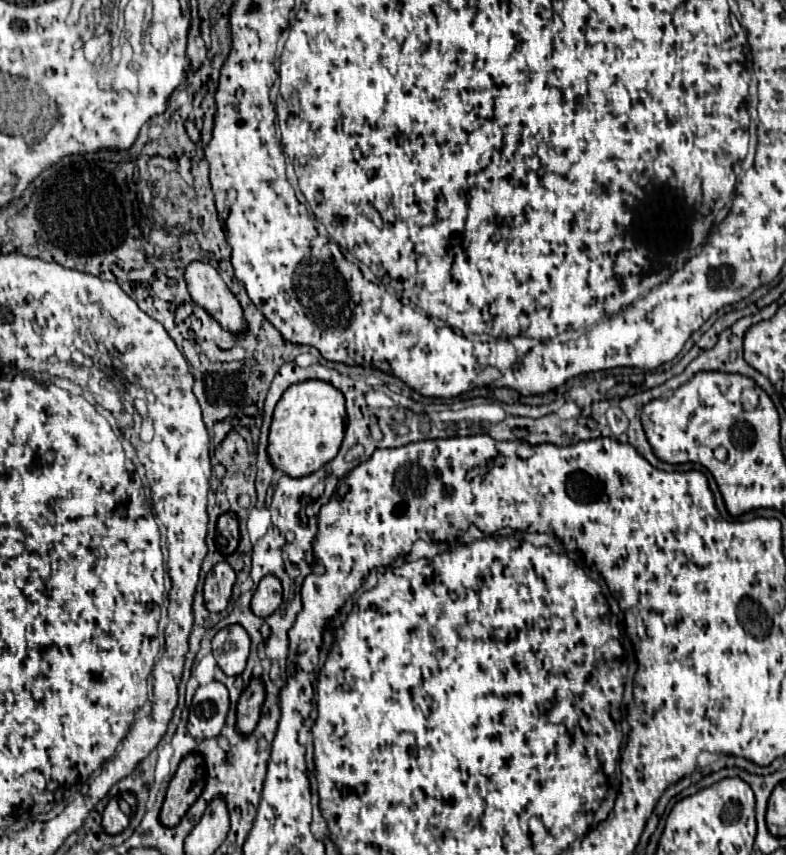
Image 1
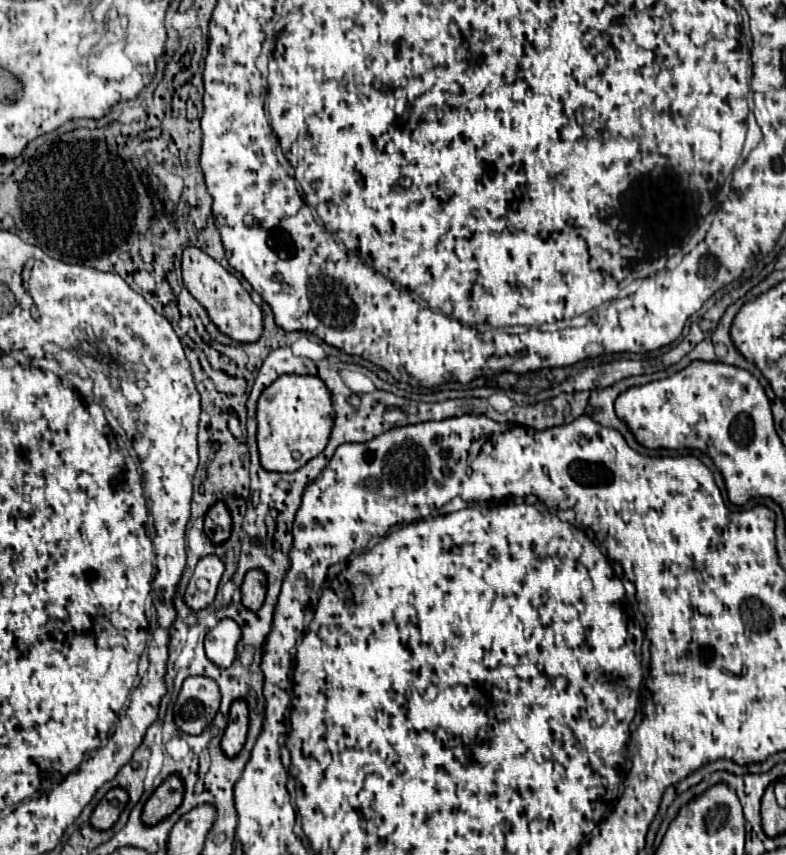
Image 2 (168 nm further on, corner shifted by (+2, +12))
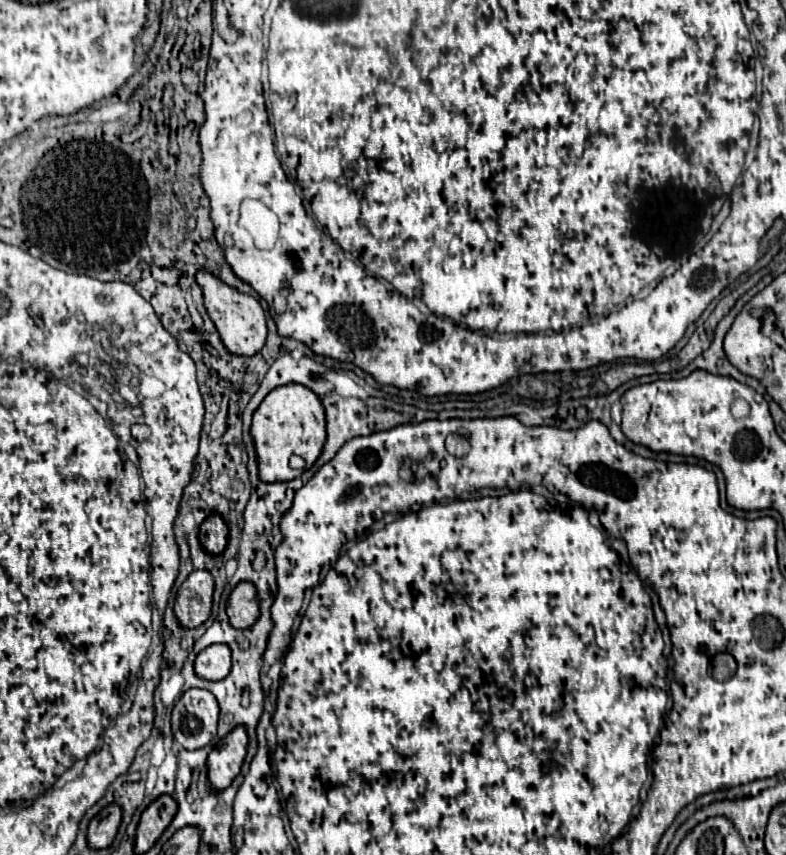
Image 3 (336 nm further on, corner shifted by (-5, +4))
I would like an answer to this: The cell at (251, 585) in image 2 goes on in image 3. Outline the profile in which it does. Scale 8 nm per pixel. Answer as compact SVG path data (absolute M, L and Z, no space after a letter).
M239 583L231 597L227 615L231 625L237 629L247 629L259 619L259 599L257 599L257 587L253 583Z

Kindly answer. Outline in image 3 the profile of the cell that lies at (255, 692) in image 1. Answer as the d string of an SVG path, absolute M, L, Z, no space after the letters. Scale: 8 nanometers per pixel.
M239 725L227 737L223 737L223 741L219 741L219 745L215 745L215 749L209 753L207 767L213 789L225 789L239 775L247 755L247 743L247 731L243 725Z

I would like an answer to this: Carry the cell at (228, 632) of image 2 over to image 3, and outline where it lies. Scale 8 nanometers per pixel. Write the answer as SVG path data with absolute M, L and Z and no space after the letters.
M217 643L209 645L205 651L199 653L195 659L195 673L209 681L225 679L231 671L231 649L229 645Z

